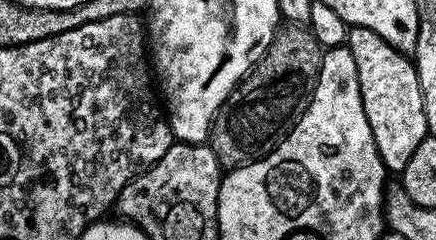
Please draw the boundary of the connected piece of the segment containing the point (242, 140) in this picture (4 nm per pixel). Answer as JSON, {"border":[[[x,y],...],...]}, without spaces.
{"border":[[[280,25],[263,55],[223,101],[211,121],[209,145],[220,167],[236,170],[252,161],[257,152],[276,150],[289,131],[295,129],[297,119],[307,111],[311,93],[319,83],[324,53],[324,47],[306,25]]]}

